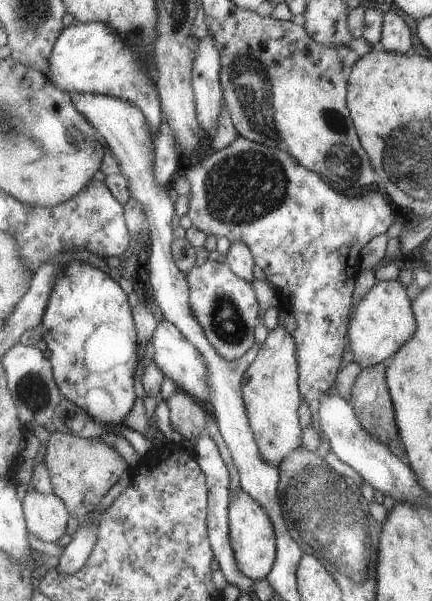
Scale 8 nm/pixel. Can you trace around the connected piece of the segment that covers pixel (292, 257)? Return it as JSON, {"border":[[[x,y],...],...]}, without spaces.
{"border":[[[241,135],[223,150],[187,167],[183,176],[191,186],[187,195],[187,214],[192,218],[194,226],[217,239],[227,237],[232,243],[246,242],[268,282],[276,288],[278,294],[283,293],[288,297],[285,304],[289,304],[297,322],[292,335],[296,340],[300,364],[300,391],[304,401],[312,408],[313,416],[319,416],[321,397],[327,395],[335,380],[338,380],[339,368],[343,364],[355,282],[363,269],[363,248],[375,236],[385,234],[395,220],[390,196],[383,196],[382,190],[340,190],[319,173],[305,168],[287,151],[280,151]]]}

